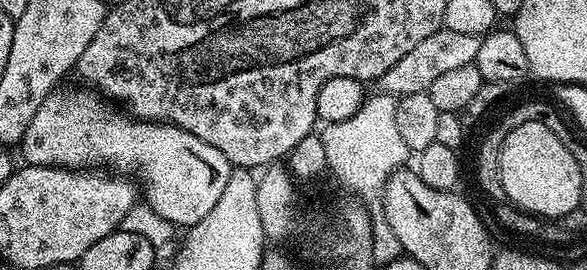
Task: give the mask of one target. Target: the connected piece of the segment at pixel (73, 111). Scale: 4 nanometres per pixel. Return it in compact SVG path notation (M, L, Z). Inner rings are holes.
M57 89L46 97L46 101L42 101L42 105L38 105L38 113L34 113L34 121L30 121L30 129L26 129L26 133L20 138L20 142L18 144L18 150L24 154L23 162L27 164L27 166L96 169L103 165L105 168L111 169L116 173L132 173L128 171L141 171L141 173L144 174L144 187L142 183L143 202L147 203L150 209L154 209L154 213L158 213L160 217L166 217L166 221L170 221L173 228L176 229L180 229L180 227L181 229L192 227L198 221L202 221L202 217L206 217L206 213L210 213L210 209L214 209L214 204L217 203L218 197L222 197L222 189L226 189L226 181L230 181L230 177L234 170L231 161L226 157L222 157L222 153L218 153L218 149L214 149L214 145L206 145L206 141L202 141L198 137L194 137L194 133L190 133L181 127L175 127L172 123L153 123L142 119L133 119L131 115L125 113L123 110L109 105L99 94L91 93L86 89L82 90L84 91L63 91L63 89ZM83 139L88 142L88 155L68 155L68 150L70 150L71 147L78 146Z

